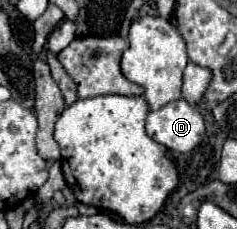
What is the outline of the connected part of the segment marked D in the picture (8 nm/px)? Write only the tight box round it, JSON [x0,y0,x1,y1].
[147,100,205,152]

